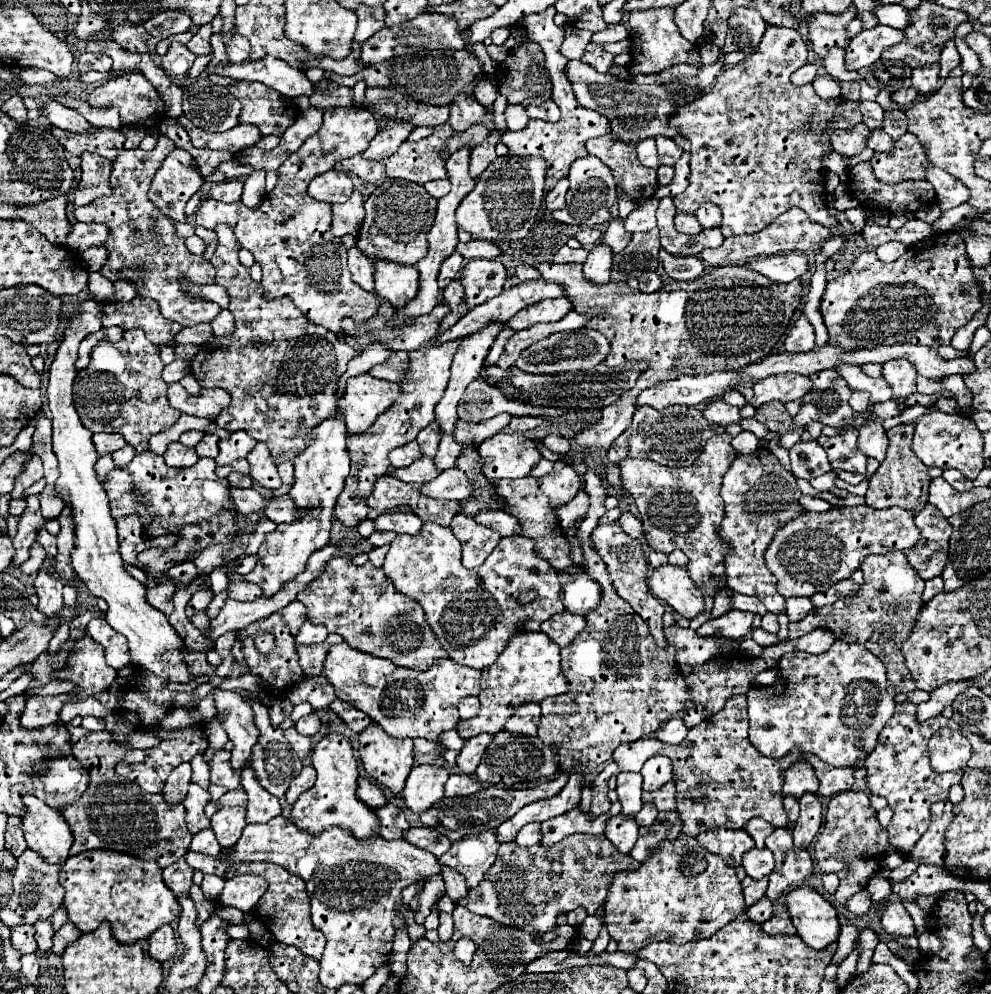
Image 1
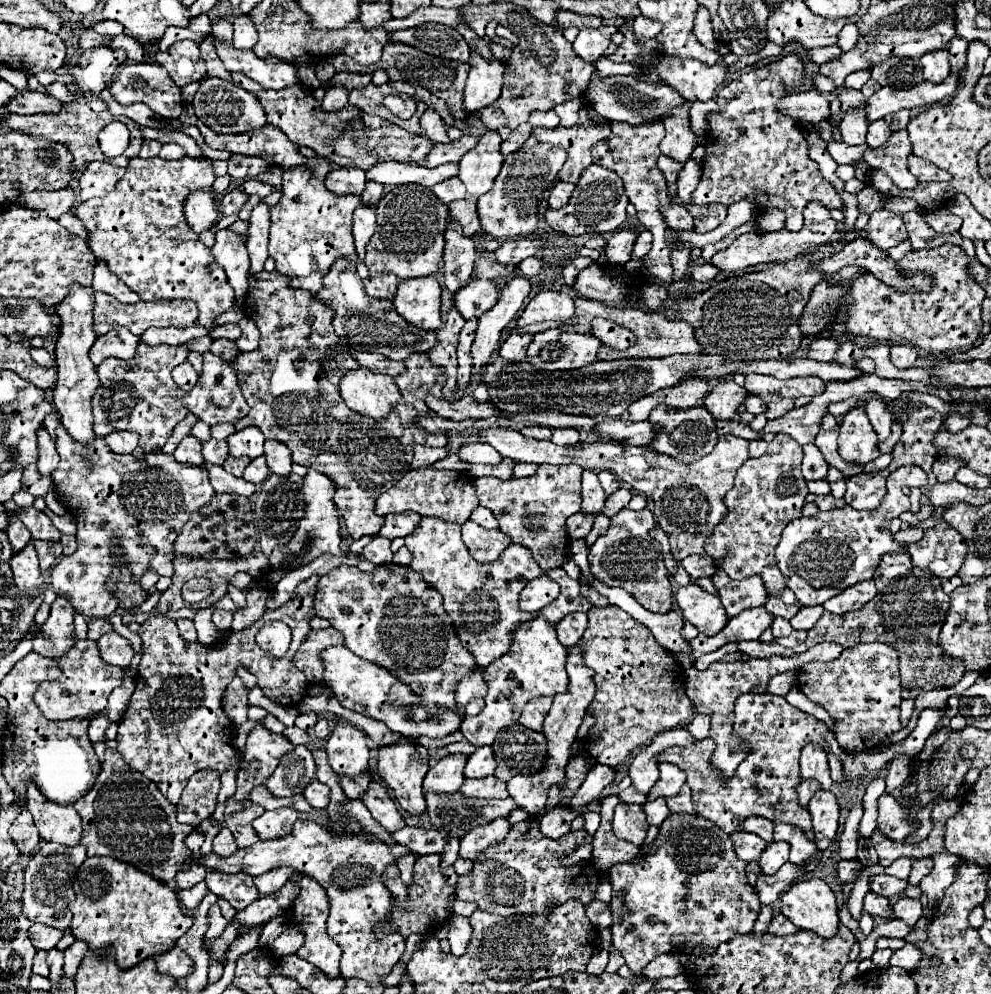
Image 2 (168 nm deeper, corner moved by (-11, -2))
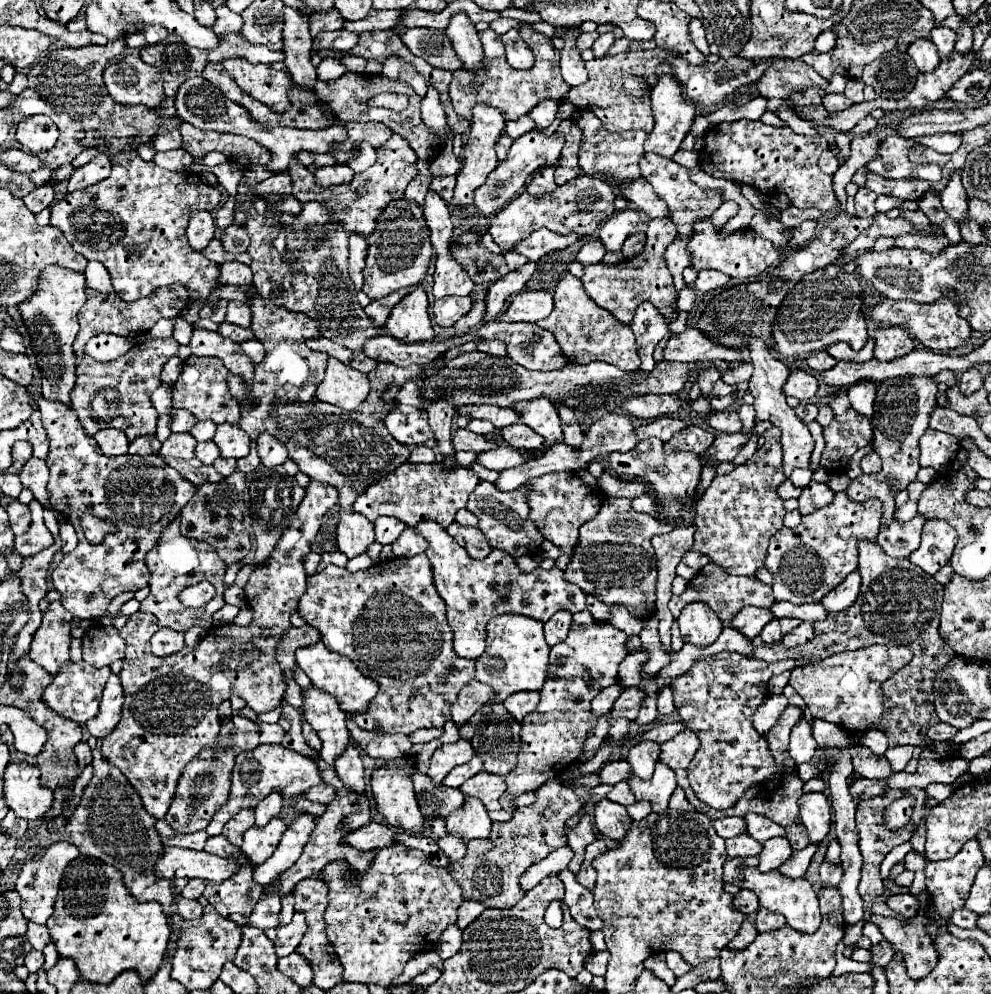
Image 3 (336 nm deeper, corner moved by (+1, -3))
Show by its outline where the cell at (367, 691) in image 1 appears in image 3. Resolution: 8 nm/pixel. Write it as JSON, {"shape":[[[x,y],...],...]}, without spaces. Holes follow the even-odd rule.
{"shape":[[[317,642],[313,646],[305,646],[305,648],[297,650],[295,656],[297,656],[299,668],[311,678],[313,686],[327,692],[327,694],[331,694],[339,702],[343,712],[347,712],[347,714],[365,714],[365,710],[369,710],[369,702],[373,700],[373,696],[377,696],[379,686],[371,678],[363,676],[349,658],[331,652],[323,642]]]}

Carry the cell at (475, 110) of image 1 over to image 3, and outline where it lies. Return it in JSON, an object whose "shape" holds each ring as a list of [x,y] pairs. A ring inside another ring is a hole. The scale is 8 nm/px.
{"shape":[[[463,12],[455,14],[445,32],[447,32],[457,56],[463,62],[463,70],[471,74],[471,82],[473,84],[485,82],[485,78],[487,78],[485,64],[483,64],[485,56],[483,56],[483,48],[481,48],[473,22]]]}

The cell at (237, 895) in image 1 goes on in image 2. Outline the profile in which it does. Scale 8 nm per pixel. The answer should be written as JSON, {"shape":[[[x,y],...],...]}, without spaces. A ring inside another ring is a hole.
{"shape":[[[277,867],[277,869],[271,869],[265,875],[259,875],[255,879],[255,885],[257,885],[261,897],[279,891],[287,883],[287,879],[291,877],[291,873],[295,873],[295,869],[291,869],[291,867]]]}

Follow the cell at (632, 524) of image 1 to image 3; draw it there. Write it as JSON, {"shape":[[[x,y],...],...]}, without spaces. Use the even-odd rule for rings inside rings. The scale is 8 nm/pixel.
{"shape":[[[679,526],[671,530],[669,534],[659,534],[651,540],[657,556],[657,612],[655,616],[659,618],[659,626],[671,628],[673,624],[673,614],[667,608],[667,602],[671,600],[671,582],[675,578],[675,568],[685,556],[687,550],[691,550],[693,544],[693,534],[695,526]]]}

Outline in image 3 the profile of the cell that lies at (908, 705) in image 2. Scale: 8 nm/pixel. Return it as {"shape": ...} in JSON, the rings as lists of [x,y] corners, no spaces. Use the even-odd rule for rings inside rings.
{"shape":[[[871,730],[869,734],[871,734],[871,736],[861,736],[859,742],[861,742],[863,746],[871,748],[875,754],[885,754],[885,750],[889,748],[887,736],[885,736],[881,730]]]}

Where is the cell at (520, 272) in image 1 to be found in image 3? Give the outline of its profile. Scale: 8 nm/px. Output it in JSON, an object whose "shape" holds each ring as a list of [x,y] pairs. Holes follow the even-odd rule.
{"shape":[[[507,250],[507,252],[505,252],[505,262],[507,262],[509,270],[517,270],[517,268],[521,268],[521,264],[527,264],[529,260],[527,260],[525,256],[513,252],[513,250]]]}

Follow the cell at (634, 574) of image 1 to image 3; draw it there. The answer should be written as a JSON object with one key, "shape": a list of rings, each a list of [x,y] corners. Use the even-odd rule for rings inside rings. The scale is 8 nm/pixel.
{"shape":[[[607,498],[597,518],[581,526],[573,560],[565,570],[565,580],[577,584],[583,592],[593,594],[605,604],[623,604],[635,618],[649,618],[655,614],[657,580],[657,560],[651,536],[671,532],[673,528],[675,526],[669,522],[635,512],[629,498]]]}

